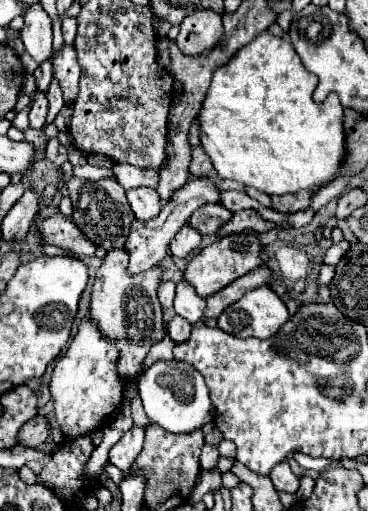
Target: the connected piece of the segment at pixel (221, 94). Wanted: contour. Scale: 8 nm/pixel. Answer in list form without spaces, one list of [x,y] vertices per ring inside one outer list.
[[[268,31],[256,35],[248,45],[240,47],[226,65],[218,67],[198,113],[200,145],[210,157],[216,175],[220,179],[240,181],[266,195],[298,193],[320,187],[326,179],[332,179],[336,171],[340,171],[340,159],[344,157],[344,127],[340,127],[344,109],[334,95],[324,103],[314,103],[317,82],[316,75],[304,67],[290,41],[274,37]]]

